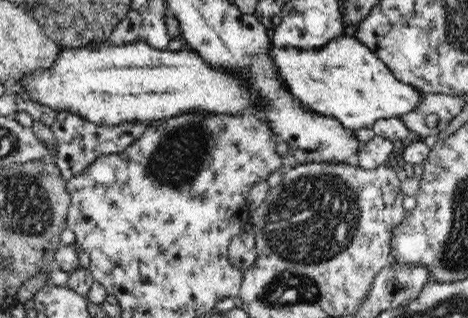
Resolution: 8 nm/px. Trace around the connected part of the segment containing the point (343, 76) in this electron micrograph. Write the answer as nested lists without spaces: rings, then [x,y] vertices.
[[[350,34],[343,39],[329,41],[319,49],[277,48],[270,47],[271,59],[275,61],[275,68],[279,70],[279,76],[286,88],[293,93],[294,97],[301,101],[306,109],[314,110],[315,113],[326,114],[327,117],[334,117],[347,131],[357,131],[364,128],[372,128],[377,120],[389,119],[409,113],[418,107],[422,101],[422,95],[413,85],[399,81],[395,74],[387,68],[386,63],[379,60],[366,45],[357,41]]]

